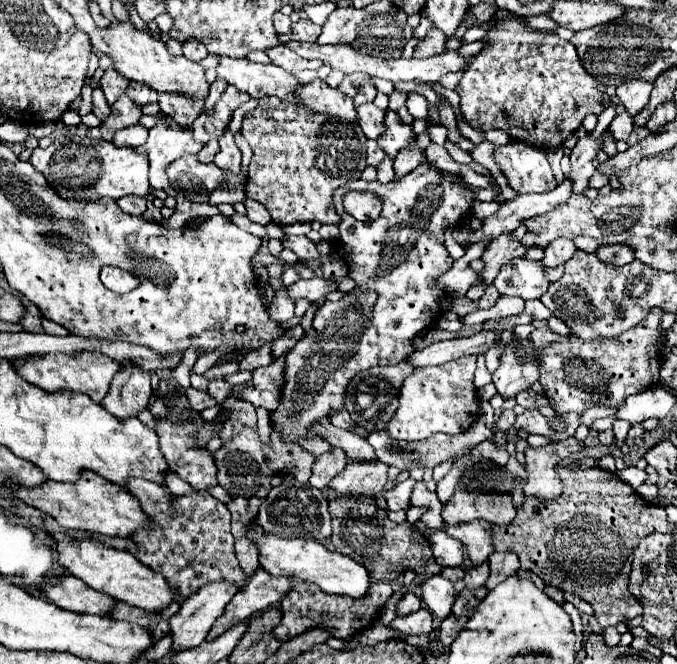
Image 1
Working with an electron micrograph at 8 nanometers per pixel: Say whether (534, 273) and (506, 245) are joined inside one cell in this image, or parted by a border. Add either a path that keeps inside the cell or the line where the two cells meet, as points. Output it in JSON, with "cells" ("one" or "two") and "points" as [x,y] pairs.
{"cells":"two","points":[[493,283],[494,279],[498,276],[498,271],[500,271],[500,267],[503,267],[506,263],[511,263],[512,259],[525,257]]}

